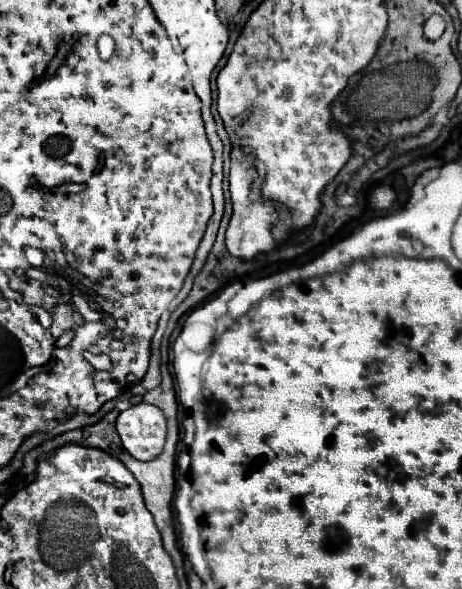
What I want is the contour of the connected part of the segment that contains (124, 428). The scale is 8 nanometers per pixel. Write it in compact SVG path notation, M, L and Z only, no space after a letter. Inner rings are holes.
M139 403L117 417L117 433L131 457L139 461L153 461L163 451L167 419L159 407Z

